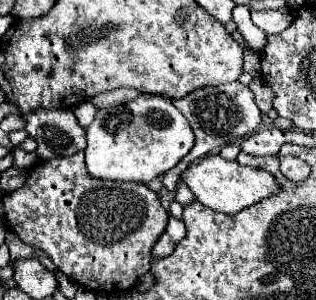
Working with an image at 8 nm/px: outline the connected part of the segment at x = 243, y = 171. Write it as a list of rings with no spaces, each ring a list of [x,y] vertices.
[[[207,155],[199,163],[193,163],[181,173],[181,181],[189,187],[189,191],[207,207],[221,211],[221,213],[237,213],[267,195],[273,195],[279,185],[275,183],[273,175],[255,167],[243,167],[237,161],[227,161],[219,155]]]

